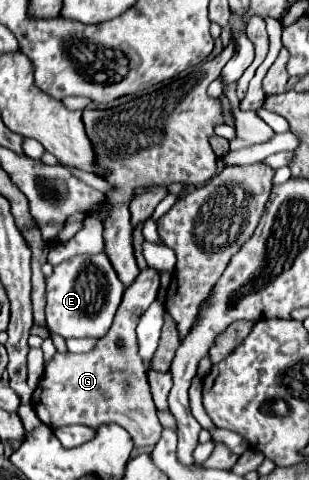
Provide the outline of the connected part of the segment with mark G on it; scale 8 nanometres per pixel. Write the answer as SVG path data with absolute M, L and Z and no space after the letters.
M148 266L144 272L140 272L134 284L126 288L112 328L98 340L90 354L56 352L52 360L46 362L38 388L32 394L32 406L44 424L50 428L84 424L96 430L98 426L112 422L128 430L134 446L154 446L160 440L162 424L150 396L146 366L138 356L136 342L136 326L146 308L156 300L158 284L158 272Z

